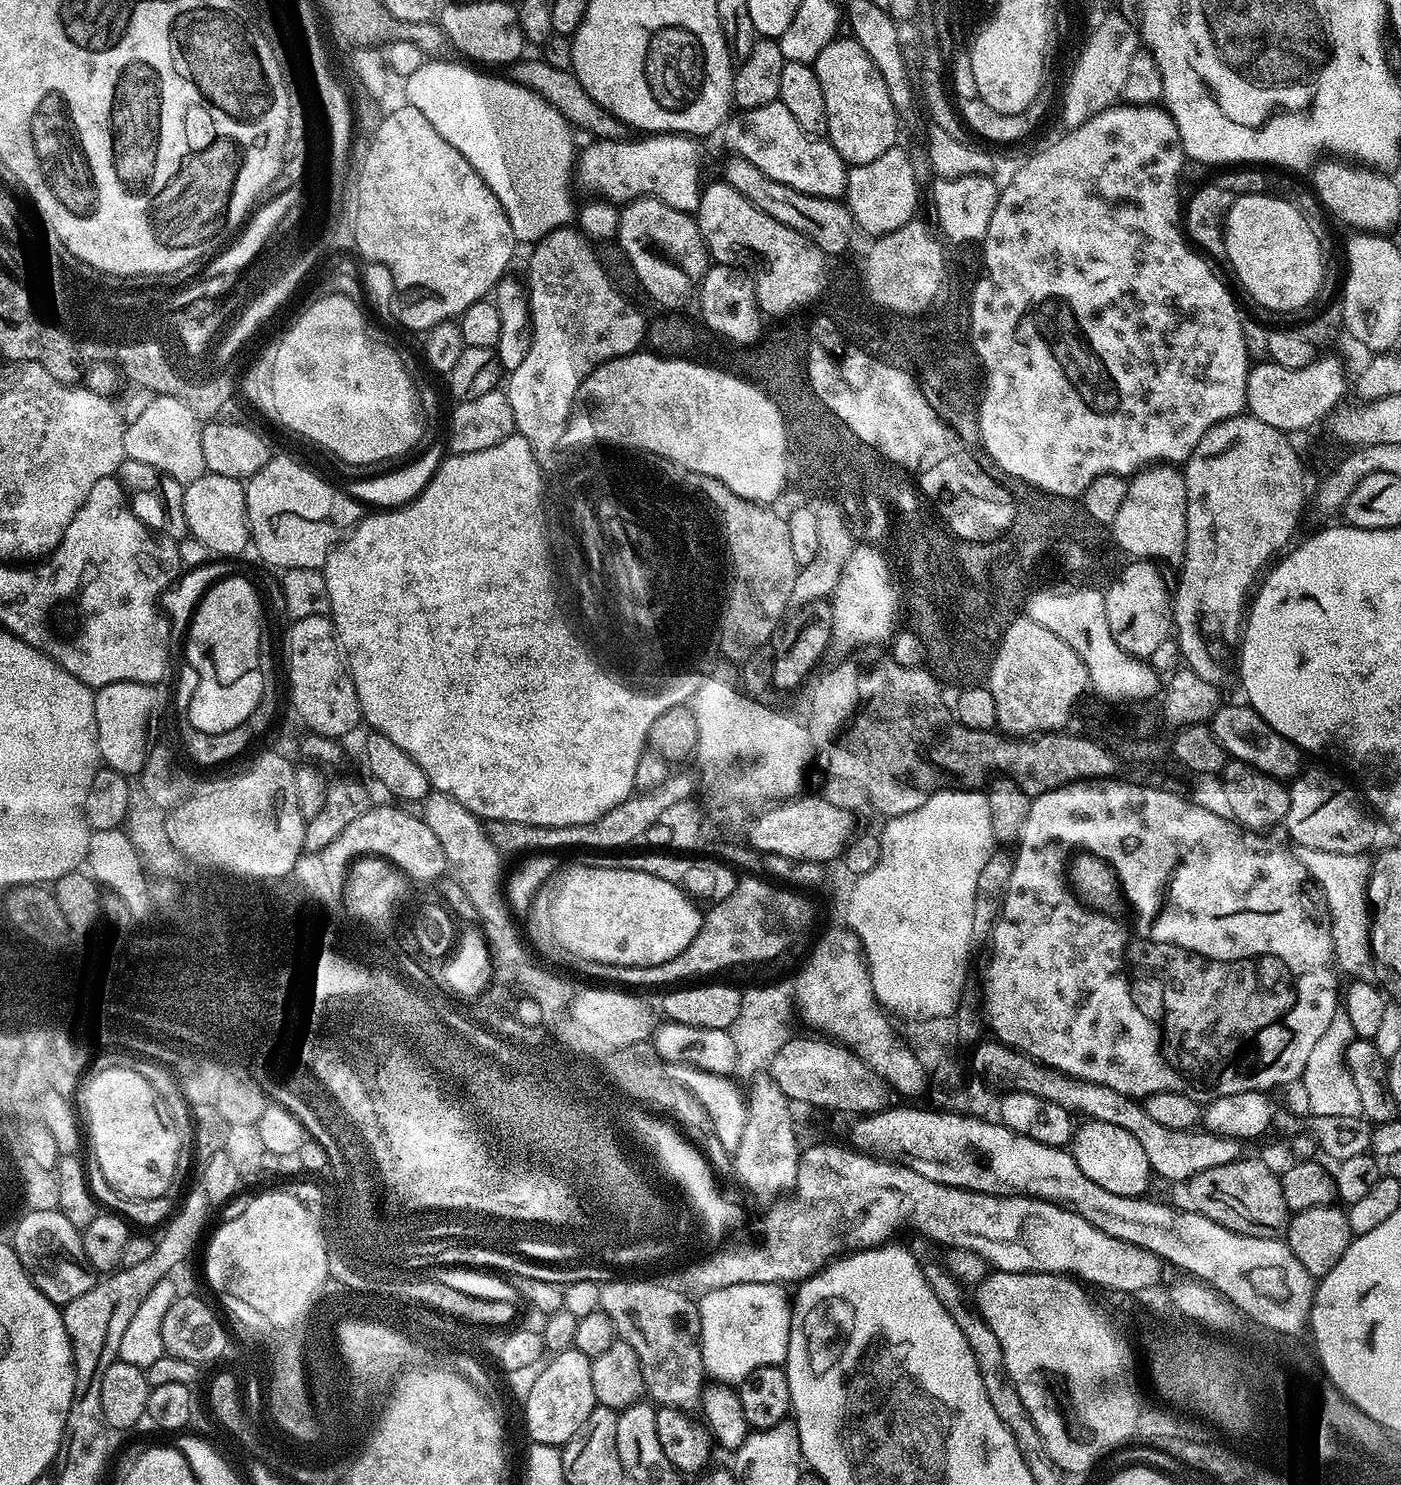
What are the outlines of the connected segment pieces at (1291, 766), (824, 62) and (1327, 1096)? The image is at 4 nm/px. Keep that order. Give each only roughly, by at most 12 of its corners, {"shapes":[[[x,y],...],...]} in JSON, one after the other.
{"shapes":[[[1221,703],[1212,734],[1233,760],[1281,782],[1302,750],[1247,703]],[[856,40],[814,67],[845,165],[897,147],[901,117]],[[1338,1010],[1314,1045],[1303,1082],[1313,1117],[1361,1115],[1344,1061],[1356,1036]]]}

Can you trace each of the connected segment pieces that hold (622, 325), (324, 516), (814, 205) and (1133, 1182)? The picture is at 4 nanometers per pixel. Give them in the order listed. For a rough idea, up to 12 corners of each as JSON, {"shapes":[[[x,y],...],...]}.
{"shapes":[[[579,227],[531,249],[516,432],[561,451],[581,380],[650,325]],[[292,456],[246,482],[254,552],[323,569],[359,500]],[[733,155],[723,179],[829,257],[849,251],[847,203],[802,194]],[[1088,1120],[1070,1151],[1102,1190],[1144,1196],[1146,1150],[1122,1126]]]}

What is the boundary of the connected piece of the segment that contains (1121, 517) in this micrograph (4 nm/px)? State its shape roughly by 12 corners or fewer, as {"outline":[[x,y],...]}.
{"outline":[[1176,466],[1131,477],[1110,525],[1124,554],[1183,561],[1186,482]]}

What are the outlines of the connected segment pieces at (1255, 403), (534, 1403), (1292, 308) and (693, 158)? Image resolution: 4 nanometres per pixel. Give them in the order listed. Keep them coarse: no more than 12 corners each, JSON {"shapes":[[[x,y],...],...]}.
{"shapes":[[[1341,362],[1249,369],[1247,411],[1283,433],[1322,421],[1346,390]],[[555,1353],[528,1388],[534,1444],[563,1446],[598,1406],[592,1357]],[[1237,196],[1230,272],[1256,304],[1296,312],[1326,253],[1276,196]],[[597,139],[579,171],[613,202],[700,205],[699,139]]]}

